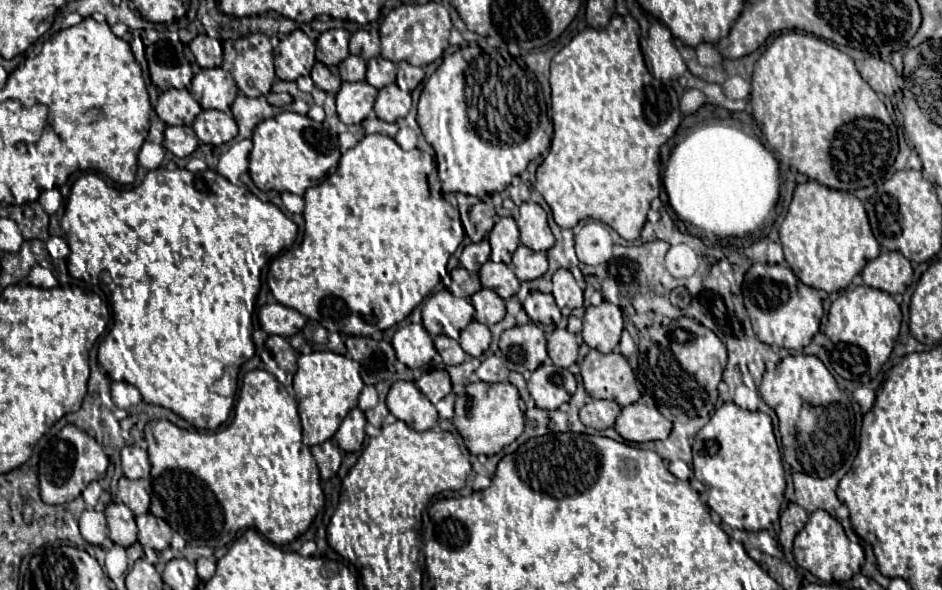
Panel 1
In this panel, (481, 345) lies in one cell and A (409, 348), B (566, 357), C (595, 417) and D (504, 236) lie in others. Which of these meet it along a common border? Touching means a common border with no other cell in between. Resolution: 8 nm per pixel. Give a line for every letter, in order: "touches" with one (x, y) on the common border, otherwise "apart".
A: apart
B: apart
C: apart
D: apart

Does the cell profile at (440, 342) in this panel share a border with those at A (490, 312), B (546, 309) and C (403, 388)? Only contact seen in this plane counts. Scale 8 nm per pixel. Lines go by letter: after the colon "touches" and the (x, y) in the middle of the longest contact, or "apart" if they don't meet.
A: apart
B: apart
C: apart

